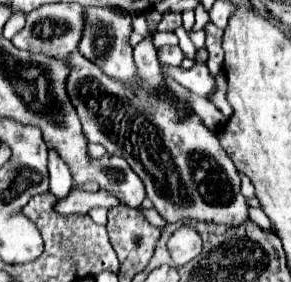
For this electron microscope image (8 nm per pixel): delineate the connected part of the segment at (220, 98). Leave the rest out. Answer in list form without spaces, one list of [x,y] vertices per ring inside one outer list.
[[[220,72],[220,74],[216,76],[216,92],[212,92],[212,96],[208,96],[208,100],[210,100],[226,118],[230,118],[232,108],[230,108],[228,102],[226,102],[226,76],[224,76],[224,72]]]

